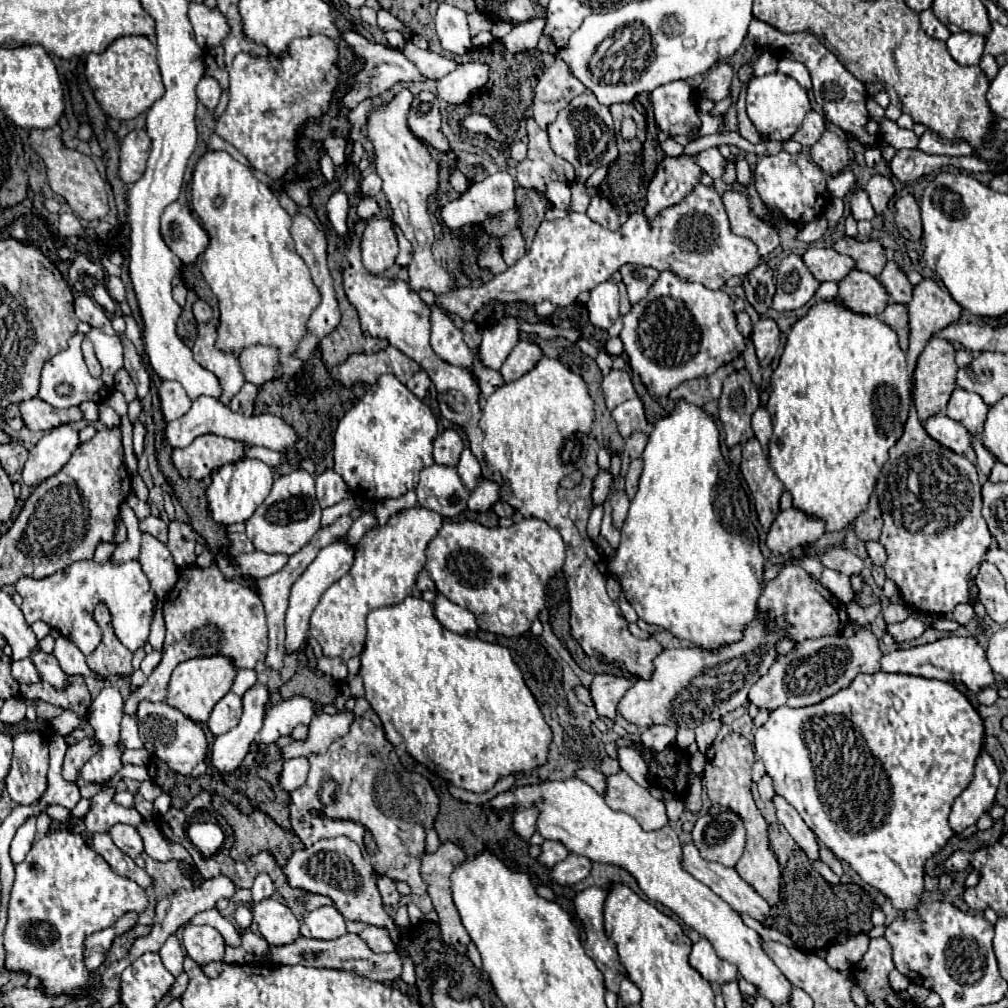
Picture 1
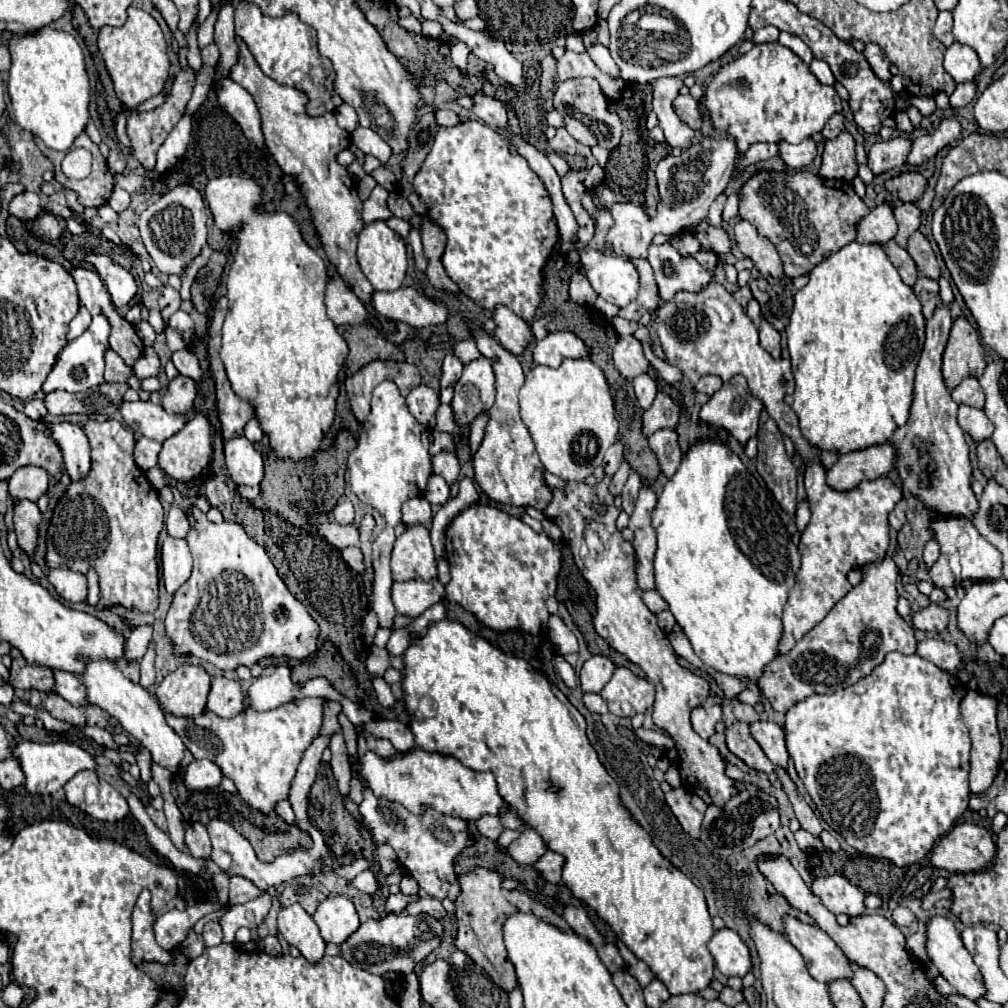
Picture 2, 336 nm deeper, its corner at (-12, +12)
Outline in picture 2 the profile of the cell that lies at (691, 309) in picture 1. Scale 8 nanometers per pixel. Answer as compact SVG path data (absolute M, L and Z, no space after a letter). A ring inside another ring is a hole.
M717 281L707 283L701 291L689 293L679 291L671 301L661 303L653 313L653 327L657 331L659 343L663 347L663 361L675 365L683 373L683 385L693 389L695 383L703 375L717 375L723 381L729 381L733 375L743 375L747 379L751 395L763 401L765 411L777 423L781 433L793 439L795 449L799 451L803 461L815 459L815 447L807 447L803 439L797 415L785 403L787 387L791 385L791 367L783 359L773 359L761 345L759 345L759 331L753 321L745 315L743 307L735 301L735 297Z

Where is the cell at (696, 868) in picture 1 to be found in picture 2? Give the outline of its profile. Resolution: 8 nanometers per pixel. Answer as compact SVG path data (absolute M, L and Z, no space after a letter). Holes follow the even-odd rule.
M791 915L783 917L783 925L785 925L785 937L803 955L805 965L815 979L829 983L833 979L851 977L847 957L825 931L821 931L817 925L801 923Z

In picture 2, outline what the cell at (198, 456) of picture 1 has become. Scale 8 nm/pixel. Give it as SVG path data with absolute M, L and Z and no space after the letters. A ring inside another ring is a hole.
M197 413L183 431L163 443L159 467L177 481L195 479L213 459L213 437L215 429L211 421Z

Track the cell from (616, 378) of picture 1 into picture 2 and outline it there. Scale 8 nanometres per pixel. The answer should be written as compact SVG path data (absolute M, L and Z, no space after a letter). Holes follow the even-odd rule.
M633 335L619 337L613 349L613 363L625 379L633 379L641 373L647 373L649 369L649 361L643 355L641 343Z

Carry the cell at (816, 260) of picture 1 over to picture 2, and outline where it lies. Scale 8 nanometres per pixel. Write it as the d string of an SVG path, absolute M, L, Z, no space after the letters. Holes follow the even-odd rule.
M879 205L857 223L855 241L863 243L863 245L867 245L867 243L885 245L887 241L891 241L895 237L895 231L897 231L897 223L895 223L891 207Z

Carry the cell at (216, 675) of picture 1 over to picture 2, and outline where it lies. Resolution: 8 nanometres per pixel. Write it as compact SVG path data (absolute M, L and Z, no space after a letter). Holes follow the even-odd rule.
M185 663L161 681L155 695L165 713L197 717L205 711L209 691L211 675L201 665Z

